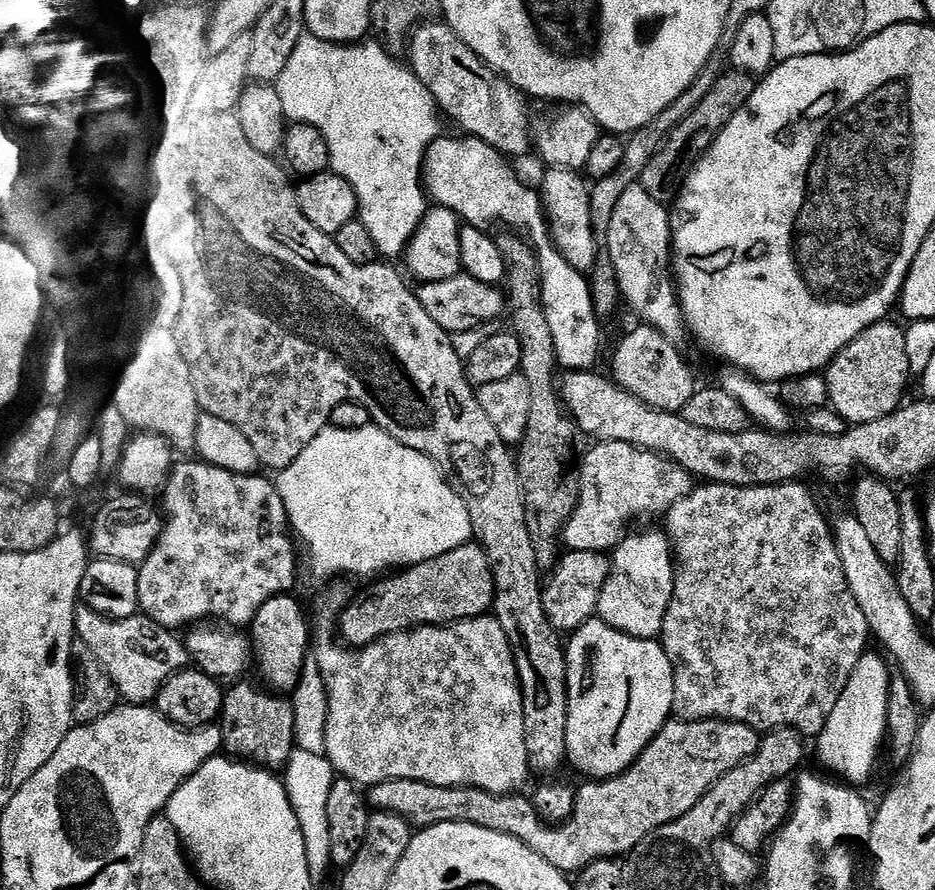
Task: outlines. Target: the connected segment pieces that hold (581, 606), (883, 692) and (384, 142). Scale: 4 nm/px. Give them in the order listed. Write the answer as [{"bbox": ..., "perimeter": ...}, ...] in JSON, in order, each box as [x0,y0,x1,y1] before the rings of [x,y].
[{"bbox":[544,552,612,634],"perimeter":[[[603,552],[561,555],[560,563],[552,569],[544,584],[544,609],[557,632],[571,634],[597,615],[598,598],[602,598],[602,586],[606,586],[611,572],[612,561]]]},{"bbox":[814,651,892,786],"perimeter":[[[865,651],[864,656],[858,658],[858,666],[854,666],[854,674],[850,674],[850,682],[846,682],[846,690],[842,690],[842,698],[838,698],[834,710],[830,710],[830,718],[826,718],[826,726],[814,740],[821,762],[829,768],[827,771],[837,772],[832,774],[852,786],[861,786],[860,784],[866,783],[871,778],[872,771],[876,768],[876,759],[880,756],[880,747],[885,747],[888,736],[887,702],[892,672],[887,662],[878,653],[872,651]]]},{"bbox":[274,34,442,258],"perimeter":[[[305,34],[298,42],[298,46],[294,46],[294,54],[290,54],[290,62],[286,62],[286,70],[282,70],[282,74],[274,82],[274,87],[278,90],[278,98],[282,98],[282,110],[289,121],[309,124],[318,130],[322,130],[322,134],[330,146],[331,171],[342,177],[346,182],[350,182],[350,186],[358,198],[358,219],[366,226],[366,230],[370,230],[370,238],[374,238],[377,253],[384,258],[392,258],[388,256],[403,257],[406,249],[412,243],[412,237],[416,235],[420,223],[424,220],[424,213],[430,207],[430,200],[426,195],[426,184],[422,177],[426,172],[428,148],[431,144],[437,143],[438,140],[436,135],[440,132],[442,116],[436,107],[436,99],[429,94],[426,86],[422,86],[422,82],[412,72],[411,67],[405,66],[403,63],[400,65],[396,61],[399,59],[389,52],[383,44],[379,42],[368,43],[332,44],[329,40]]]}]

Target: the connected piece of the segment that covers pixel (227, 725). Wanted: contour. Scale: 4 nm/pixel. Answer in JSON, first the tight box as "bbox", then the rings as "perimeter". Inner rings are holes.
{"bbox":[219,682,297,770],"perimeter":[[[244,682],[233,683],[233,688],[229,687],[224,693],[224,709],[220,712],[219,719],[224,730],[223,751],[241,762],[251,762],[269,770],[284,770],[290,762],[292,752],[297,749],[294,732],[295,708],[291,699],[259,683],[240,683]]]}

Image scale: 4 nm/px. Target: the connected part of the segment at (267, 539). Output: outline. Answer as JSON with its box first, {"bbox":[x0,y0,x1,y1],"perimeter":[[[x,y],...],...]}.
{"bbox":[138,458,297,630],"perimeter":[[[193,458],[173,467],[162,489],[163,496],[164,529],[150,558],[139,565],[138,602],[143,615],[173,630],[209,618],[228,626],[248,626],[270,598],[293,591],[297,545],[290,531],[288,511],[271,479],[267,480],[264,474],[234,474]]]}

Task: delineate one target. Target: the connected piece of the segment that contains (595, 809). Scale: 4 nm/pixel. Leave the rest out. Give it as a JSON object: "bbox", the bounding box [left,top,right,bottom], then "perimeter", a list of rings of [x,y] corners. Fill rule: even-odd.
{"bbox":[366,719,761,874],"perimeter":[[[669,719],[664,729],[649,742],[646,750],[642,750],[640,757],[629,766],[627,772],[621,776],[612,776],[608,780],[584,782],[584,785],[579,785],[574,814],[565,824],[555,826],[544,823],[542,817],[534,810],[531,799],[527,795],[524,797],[524,794],[499,796],[481,788],[451,788],[417,780],[387,780],[381,784],[371,785],[367,789],[366,799],[375,811],[398,814],[416,830],[442,822],[470,822],[486,830],[498,830],[498,834],[518,838],[518,842],[534,850],[538,858],[546,858],[546,862],[550,862],[550,866],[554,866],[559,872],[579,874],[596,860],[627,857],[636,851],[638,845],[651,832],[682,818],[686,810],[694,810],[694,806],[698,806],[702,797],[723,776],[730,774],[730,770],[734,770],[755,754],[761,739],[761,733],[745,724],[736,724],[732,720]]]}

